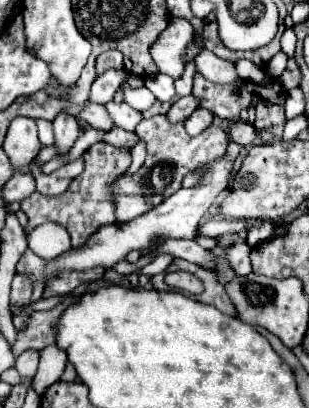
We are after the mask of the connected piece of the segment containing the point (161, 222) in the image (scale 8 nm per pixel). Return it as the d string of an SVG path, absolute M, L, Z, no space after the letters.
M230 142L225 157L215 161L215 163L211 163L207 173L201 177L201 181L195 187L179 189L167 201L163 201L155 209L147 211L145 215L141 215L141 217L137 217L137 219L133 219L129 223L115 223L115 225L101 227L95 235L89 237L89 241L83 247L71 249L71 251L63 253L61 257L57 257L51 263L45 263L33 251L27 249L23 253L23 257L19 259L21 265L27 265L27 279L31 279L31 283L41 281L41 279L47 283L55 275L55 271L59 271L59 269L79 269L79 271L93 269L93 267L111 269L117 261L125 259L125 255L129 251L143 249L151 241L159 241L159 239L161 241L165 241L165 239L193 239L195 237L195 229L201 223L201 219L207 213L207 209L229 187L229 181L231 181L231 175L233 175L233 165L235 165L235 159L239 157L239 151L241 151L241 147L235 142Z

